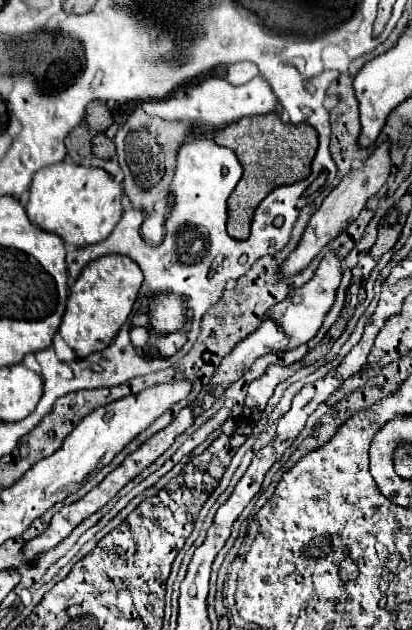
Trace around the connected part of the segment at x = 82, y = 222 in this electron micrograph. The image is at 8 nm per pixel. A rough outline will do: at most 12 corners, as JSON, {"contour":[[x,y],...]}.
{"contour":[[40,168],[26,214],[70,246],[110,236],[122,186],[102,168]]}

